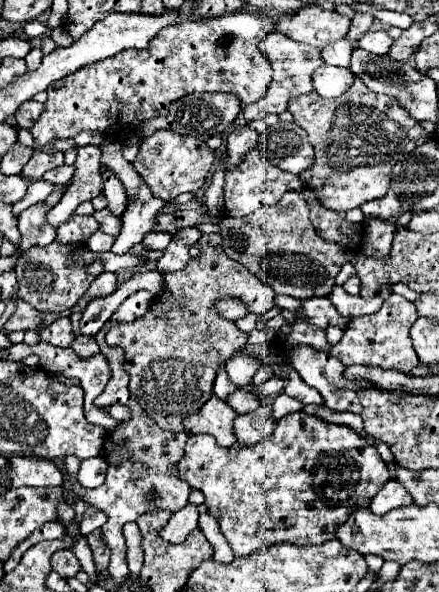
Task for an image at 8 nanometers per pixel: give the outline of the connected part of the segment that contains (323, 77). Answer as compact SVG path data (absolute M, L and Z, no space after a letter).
M322 65L318 71L314 71L314 91L326 99L340 97L346 93L354 81L354 73L346 67L332 67L332 65Z

